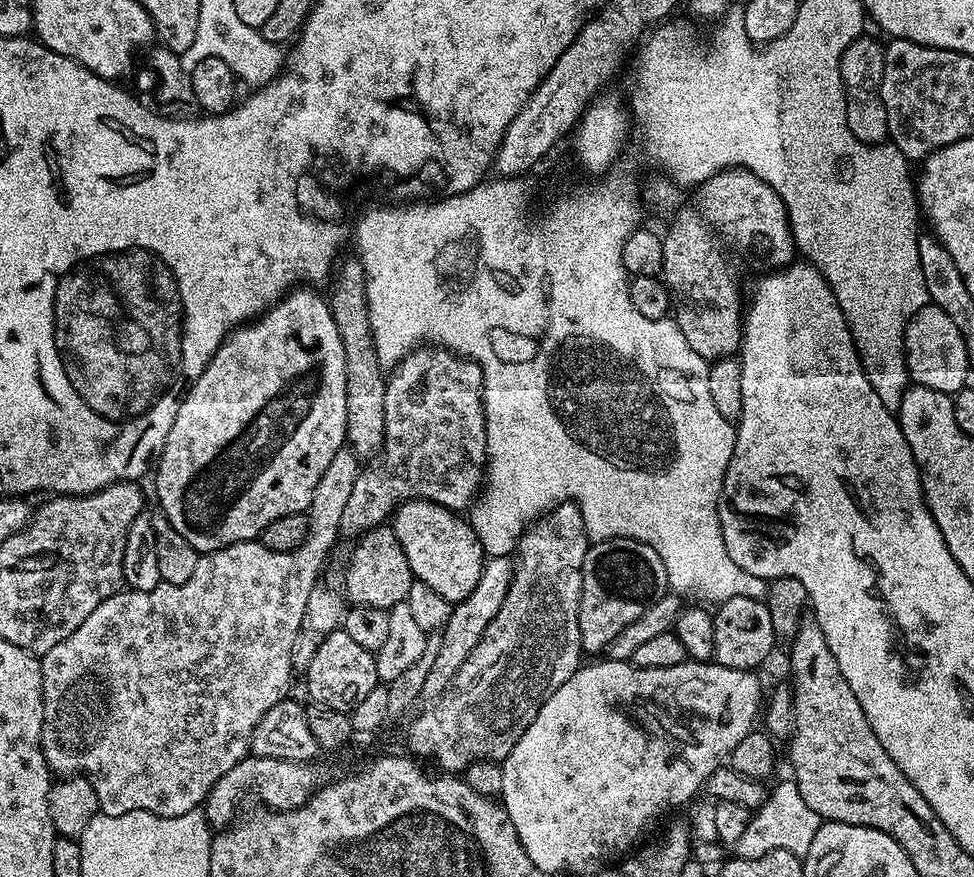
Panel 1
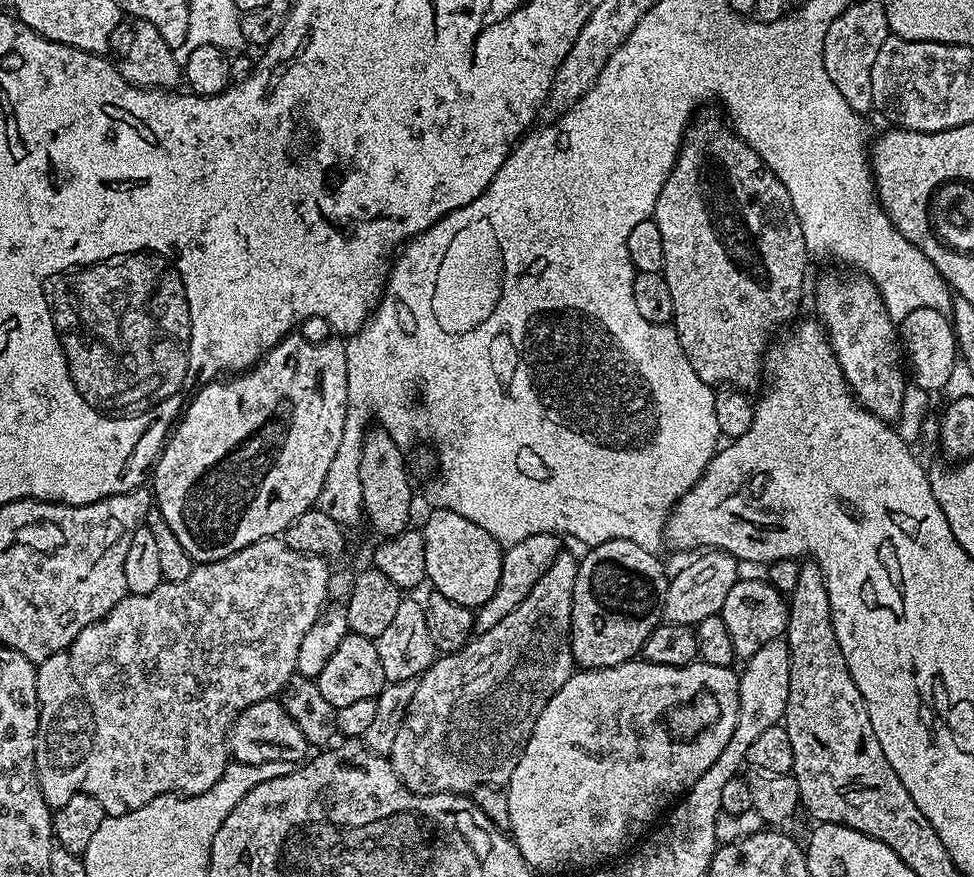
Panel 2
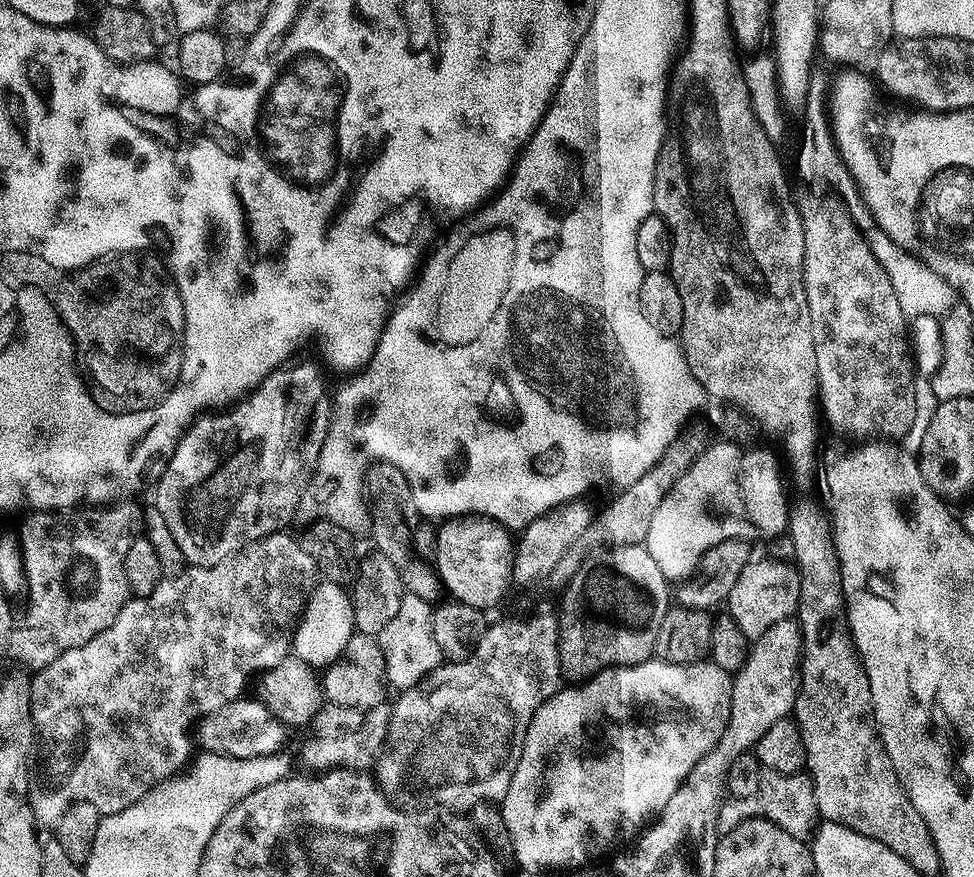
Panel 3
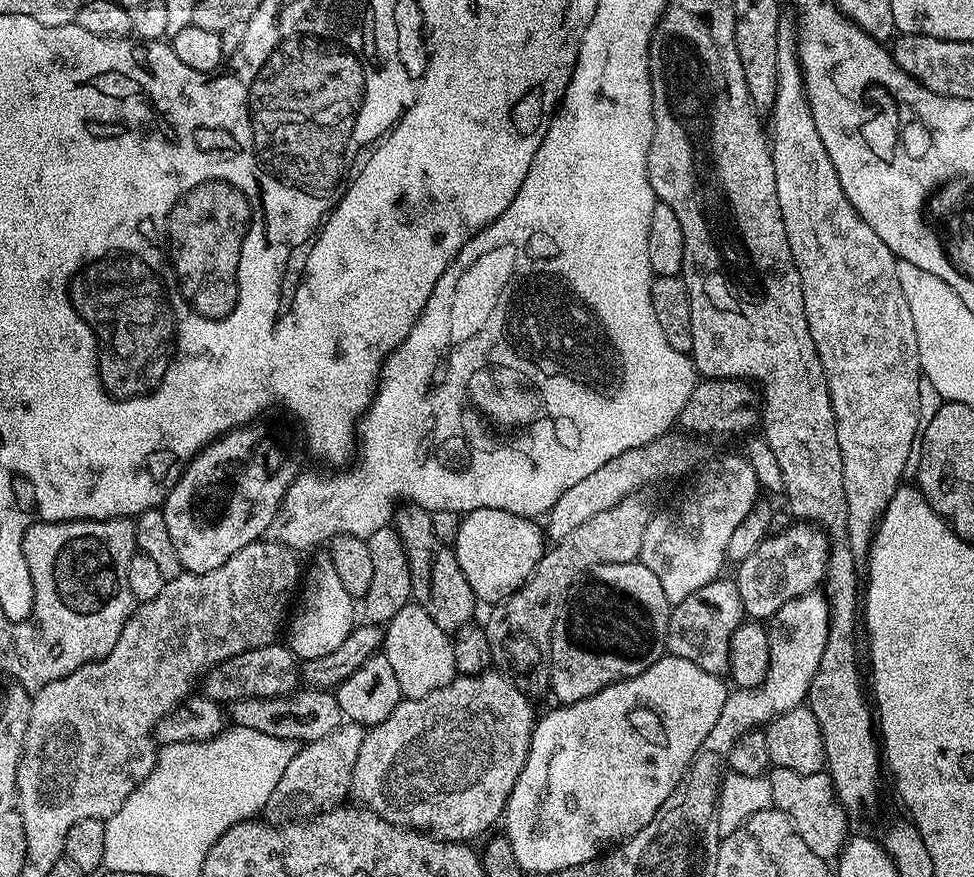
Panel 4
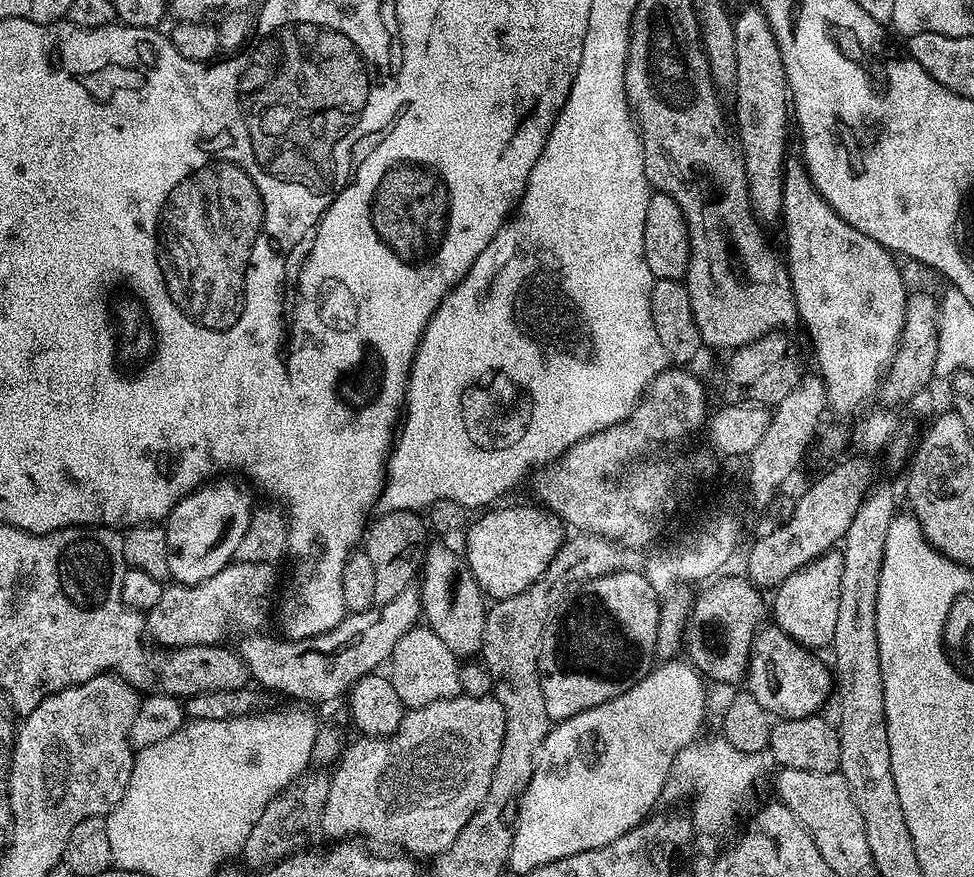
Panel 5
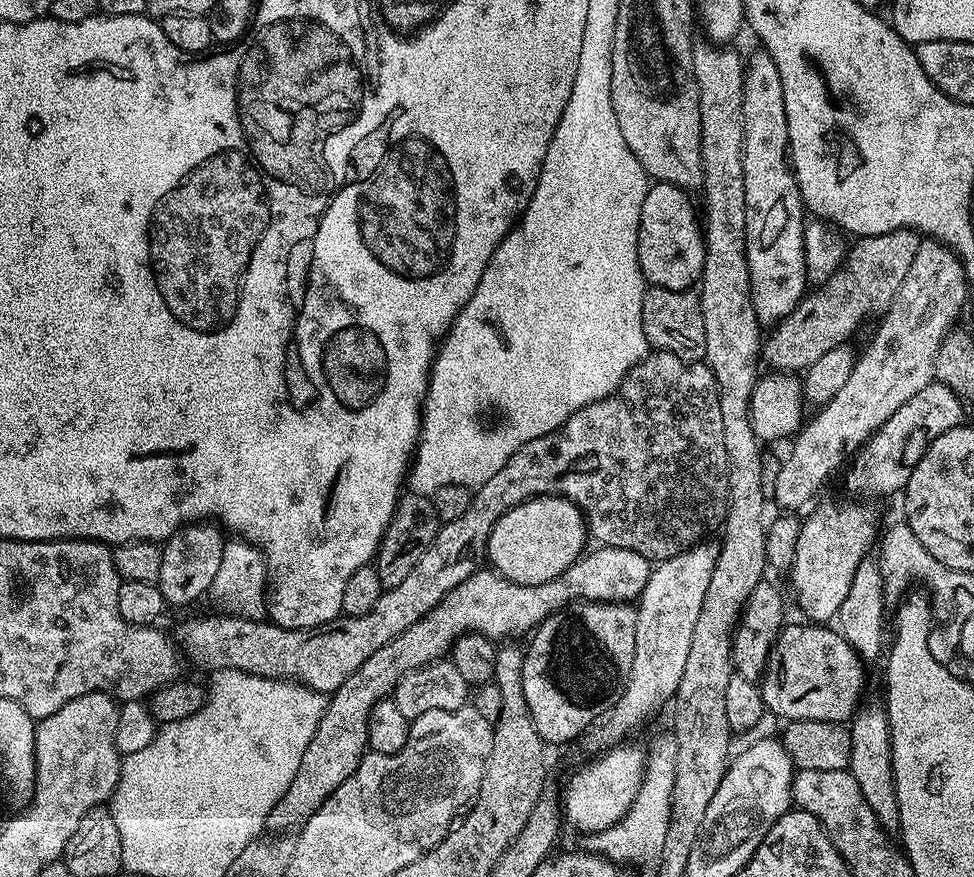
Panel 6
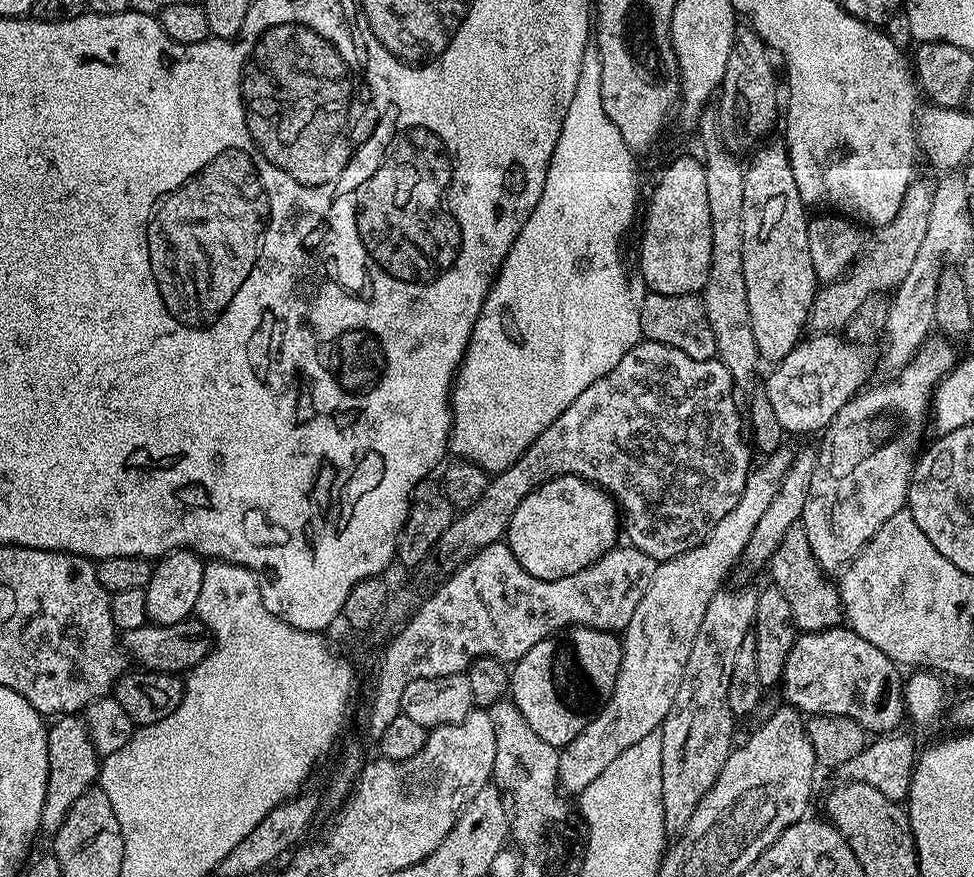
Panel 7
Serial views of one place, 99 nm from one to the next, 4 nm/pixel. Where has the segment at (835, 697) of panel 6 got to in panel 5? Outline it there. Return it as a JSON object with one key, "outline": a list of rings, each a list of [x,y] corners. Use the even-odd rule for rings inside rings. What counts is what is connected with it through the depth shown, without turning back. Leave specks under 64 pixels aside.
{"outline":[[[775,626],[761,627],[752,643],[748,659],[747,691],[751,692],[767,712],[779,714],[783,719],[806,718],[817,715],[820,707],[834,692],[834,672],[819,660],[815,651],[802,647],[782,629]]]}

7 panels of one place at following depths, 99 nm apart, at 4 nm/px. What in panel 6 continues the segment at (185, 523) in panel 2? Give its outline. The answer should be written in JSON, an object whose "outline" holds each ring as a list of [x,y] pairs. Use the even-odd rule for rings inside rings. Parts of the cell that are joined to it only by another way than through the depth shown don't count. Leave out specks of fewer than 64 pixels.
{"outline":[[[212,522],[187,524],[169,540],[163,541],[162,574],[158,574],[156,583],[160,585],[165,605],[192,604],[211,589],[214,574],[218,574],[218,565],[222,562],[225,543],[225,533]]]}

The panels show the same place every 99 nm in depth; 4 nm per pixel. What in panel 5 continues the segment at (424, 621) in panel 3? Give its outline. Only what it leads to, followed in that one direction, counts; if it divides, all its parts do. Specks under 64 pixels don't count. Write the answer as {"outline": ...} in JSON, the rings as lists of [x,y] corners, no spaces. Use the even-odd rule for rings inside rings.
{"outline":[[[417,626],[398,638],[398,646],[394,646],[390,661],[390,679],[394,690],[398,690],[398,698],[402,698],[405,709],[411,710],[461,695],[460,665],[461,661],[447,648],[446,642],[434,634],[432,628]]]}

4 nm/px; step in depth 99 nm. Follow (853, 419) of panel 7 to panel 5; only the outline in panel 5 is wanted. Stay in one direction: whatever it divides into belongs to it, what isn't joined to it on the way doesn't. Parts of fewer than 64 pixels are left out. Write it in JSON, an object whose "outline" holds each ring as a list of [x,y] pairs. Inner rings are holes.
{"outline":[[[833,550],[817,556],[802,566],[790,578],[774,589],[770,600],[770,616],[775,627],[782,629],[794,642],[809,650],[827,649],[834,638],[834,625],[838,622],[838,598],[842,594],[843,555]]]}

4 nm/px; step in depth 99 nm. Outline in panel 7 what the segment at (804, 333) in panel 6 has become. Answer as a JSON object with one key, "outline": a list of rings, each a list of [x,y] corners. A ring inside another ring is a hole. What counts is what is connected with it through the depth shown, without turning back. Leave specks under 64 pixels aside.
{"outline":[[[921,178],[913,179],[902,198],[902,206],[898,206],[898,214],[890,218],[890,222],[879,225],[872,237],[867,237],[861,247],[860,257],[853,262],[850,271],[839,280],[828,282],[817,291],[812,303],[810,328],[813,333],[839,333],[847,329],[859,308],[869,303],[879,292],[891,293],[906,278],[914,258],[918,258],[918,250],[924,248],[926,238],[930,234],[932,215],[932,198],[934,188]]]}

